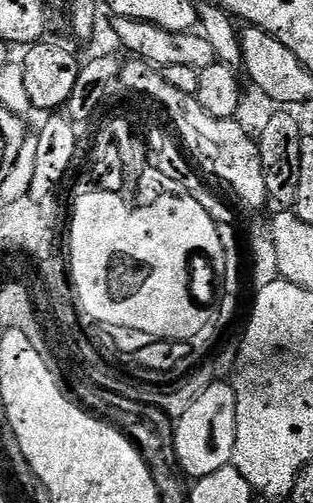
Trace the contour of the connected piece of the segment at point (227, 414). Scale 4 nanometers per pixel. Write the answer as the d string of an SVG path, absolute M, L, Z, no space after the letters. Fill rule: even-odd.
M216 380L193 400L193 405L186 410L175 423L175 455L179 469L188 479L198 480L231 465L233 444L237 440L237 396L230 381Z

